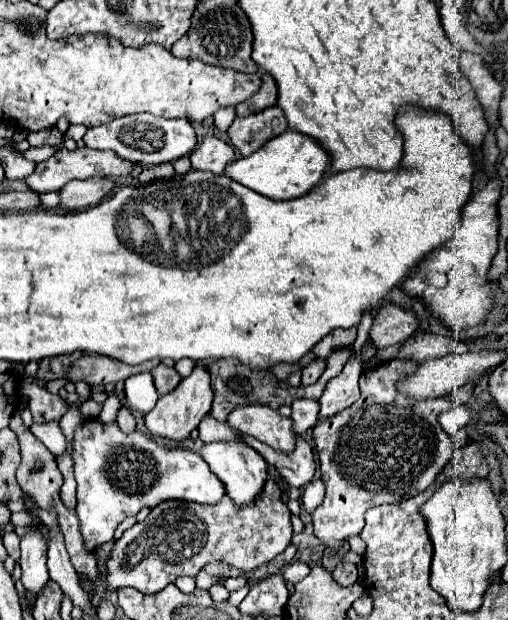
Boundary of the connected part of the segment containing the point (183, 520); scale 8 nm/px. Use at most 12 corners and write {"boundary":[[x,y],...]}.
{"boundary":[[268,476],[236,508],[168,500],[112,546],[106,590],[156,594],[208,562],[244,572],[292,538]]}

